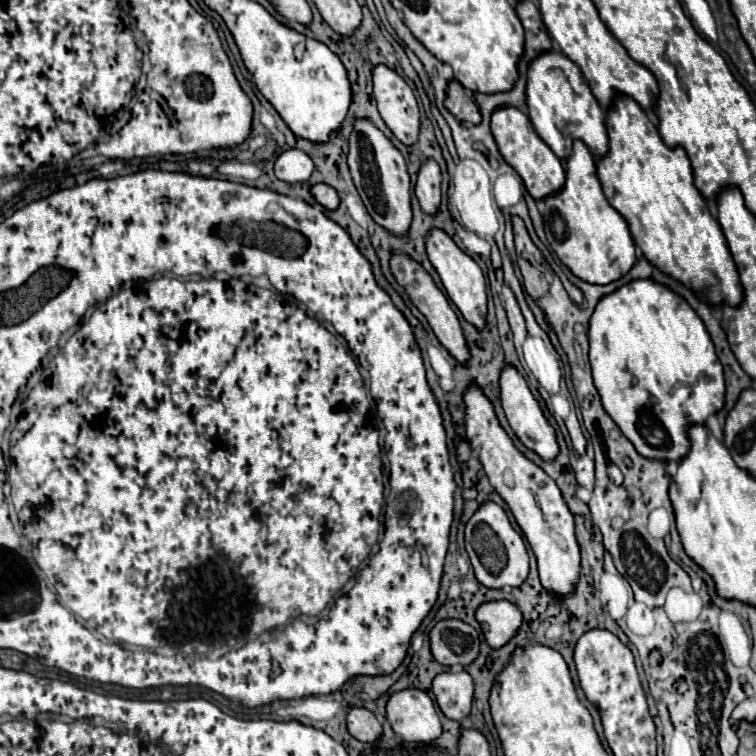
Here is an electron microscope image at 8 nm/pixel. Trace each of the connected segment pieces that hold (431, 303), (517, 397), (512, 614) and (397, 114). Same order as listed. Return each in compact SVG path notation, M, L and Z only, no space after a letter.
M401 252L391 256L389 268L391 268L391 274L395 276L397 284L405 288L407 296L411 298L411 302L413 302L413 304L419 308L419 312L427 318L427 322L429 322L431 330L435 332L435 336L439 338L439 342L451 352L451 356L453 356L455 360L459 360L461 364L465 364L467 358L469 358L469 348L467 348L467 342L465 342L465 338L463 338L463 332L461 332L457 314L455 314L453 308L449 306L449 300L443 296L443 292L435 286L433 278L427 274L427 270L425 270L419 262L415 262L411 256L401 254Z
M505 364L503 372L501 372L501 378L499 378L499 386L501 386L501 404L503 404L503 410L505 410L505 416L509 420L509 426L517 434L517 438L529 450L537 452L543 460L553 460L559 454L559 444L557 444L557 438L555 438L555 430L547 422L547 418L543 416L537 400L533 398L533 394L527 388L527 382L523 380L523 376L517 372L515 366Z
M491 600L475 610L475 620L481 624L487 644L491 648L501 648L517 634L523 618L515 604L507 600Z
M385 64L373 68L373 96L385 124L407 146L419 138L419 108L407 82Z

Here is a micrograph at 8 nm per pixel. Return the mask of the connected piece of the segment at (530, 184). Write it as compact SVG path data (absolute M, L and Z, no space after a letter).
M511 106L495 110L491 116L491 132L495 136L495 142L499 146L501 156L523 178L523 184L525 184L527 192L531 194L531 198L545 200L547 196L551 196L551 192L555 192L555 188L559 188L559 184L563 184L561 160L537 136L537 132L533 130L533 126L531 126L531 122L523 110L511 108Z

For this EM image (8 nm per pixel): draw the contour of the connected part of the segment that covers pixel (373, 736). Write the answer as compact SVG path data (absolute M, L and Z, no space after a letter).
M349 708L347 730L353 738L361 742L373 742L381 736L381 724L377 722L375 714L367 708Z

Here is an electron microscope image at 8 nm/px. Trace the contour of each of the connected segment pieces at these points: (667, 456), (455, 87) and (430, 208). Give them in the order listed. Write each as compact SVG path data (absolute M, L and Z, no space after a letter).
M635 280L631 284L625 284L623 288L615 290L613 294L601 298L601 302L597 304L593 316L591 316L591 326L589 326L589 360L591 360L591 368L593 368L593 380L595 380L595 388L601 396L603 408L605 412L613 418L613 422L619 426L619 430L623 432L623 436L635 446L635 450L649 460L659 460L659 462L679 462L683 460L683 456L689 452L689 428L699 424L703 426L707 422L709 416L717 414L723 406L725 406L725 380L723 380L723 366L715 354L715 346L709 338L709 332L705 330L701 318L695 314L695 310L675 292L671 292L669 288L655 284L651 280Z
M451 80L449 86L447 86L445 108L459 122L471 122L471 124L479 124L481 122L481 114L479 114L479 108L477 108L473 96L457 80Z
M433 158L421 164L417 180L415 180L415 194L423 212L427 214L437 212L441 202L441 170Z

